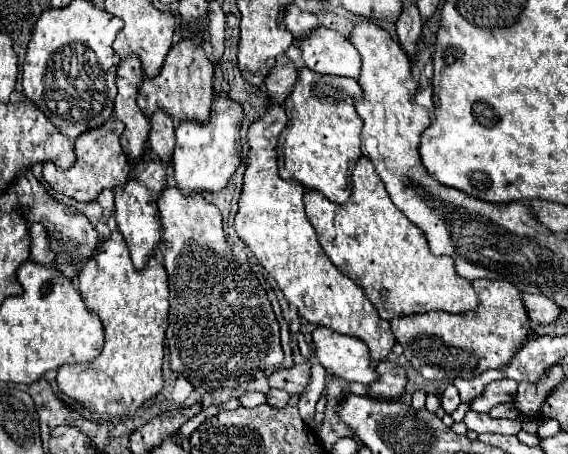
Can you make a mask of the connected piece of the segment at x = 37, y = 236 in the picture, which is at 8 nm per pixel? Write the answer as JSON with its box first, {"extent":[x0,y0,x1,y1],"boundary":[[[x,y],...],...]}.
{"extent":[30,223,54,265],"boundary":[[[32,223],[30,235],[32,235],[30,259],[40,263],[40,265],[52,265],[54,263],[54,251],[50,249],[50,241],[48,241],[48,235],[46,235],[46,229],[42,227],[42,223]]]}

